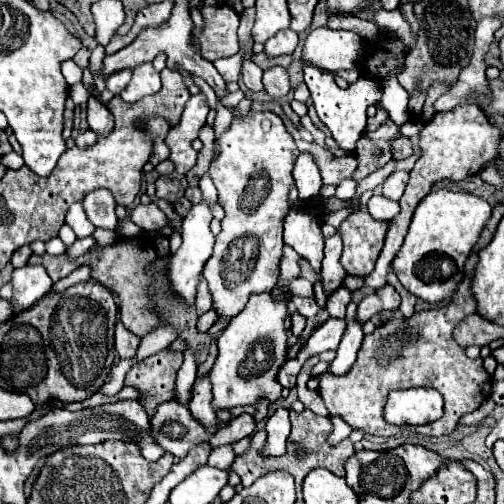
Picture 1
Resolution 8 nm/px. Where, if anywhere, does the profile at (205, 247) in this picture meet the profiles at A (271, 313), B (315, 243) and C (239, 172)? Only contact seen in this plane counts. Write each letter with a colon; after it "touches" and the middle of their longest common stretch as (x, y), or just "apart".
A: apart
B: apart
C: touches (209, 257)

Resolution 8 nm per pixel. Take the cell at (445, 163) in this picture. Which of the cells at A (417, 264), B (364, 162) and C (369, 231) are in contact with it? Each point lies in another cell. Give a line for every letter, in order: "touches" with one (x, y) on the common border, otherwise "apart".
A: touches (415, 210)
B: apart
C: touches (381, 251)

